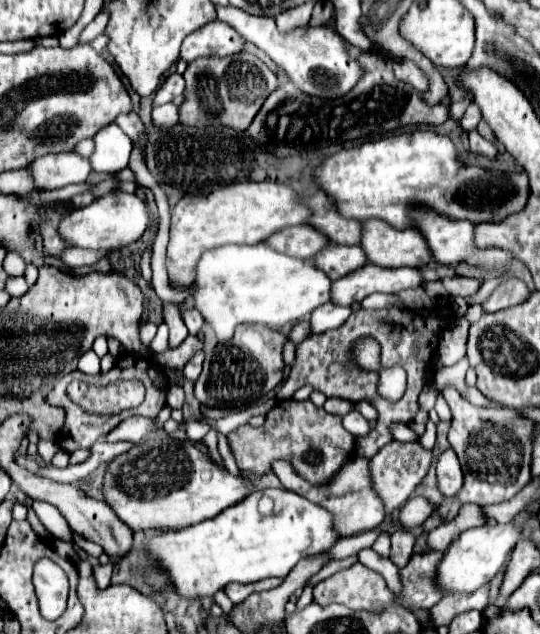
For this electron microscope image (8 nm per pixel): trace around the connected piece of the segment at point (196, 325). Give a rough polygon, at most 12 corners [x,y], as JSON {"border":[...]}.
{"border":[[194,308],[182,314],[192,336],[198,336],[204,320]]}

